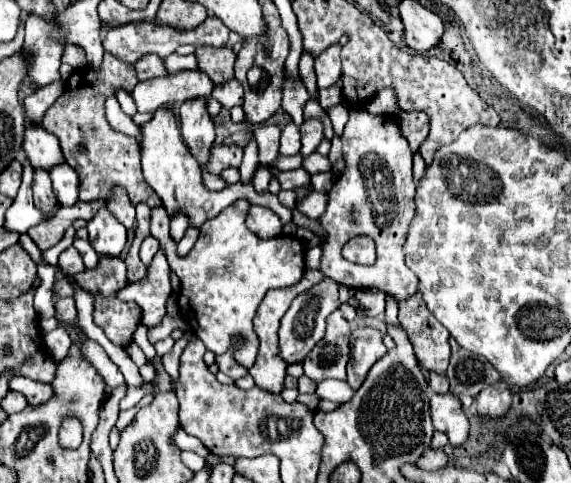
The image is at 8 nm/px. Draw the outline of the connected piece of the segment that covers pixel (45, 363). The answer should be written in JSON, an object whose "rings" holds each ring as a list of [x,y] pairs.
{"rings":[[[48,355],[48,359],[36,359],[36,363],[26,363],[24,367],[20,367],[20,371],[16,371],[16,375],[24,375],[42,383],[52,383],[56,377],[56,361]]]}

